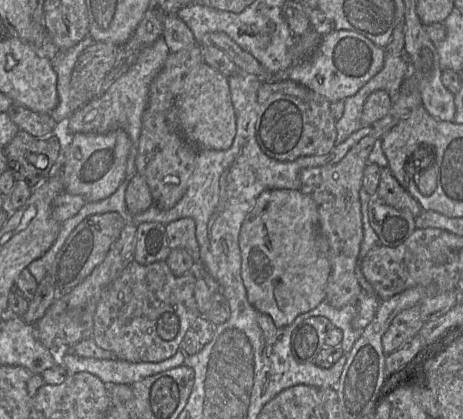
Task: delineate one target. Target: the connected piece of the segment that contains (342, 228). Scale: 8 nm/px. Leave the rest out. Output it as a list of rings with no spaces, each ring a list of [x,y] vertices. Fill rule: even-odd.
[[[411,65],[411,72],[401,84],[397,94],[393,95],[390,110],[371,127],[370,133],[366,137],[351,148],[338,163],[304,168],[300,171],[300,191],[315,201],[318,208],[320,231],[328,242],[331,272],[327,282],[325,301],[336,309],[346,305],[355,305],[363,293],[355,275],[355,267],[364,238],[359,192],[362,188],[363,172],[368,163],[368,156],[376,142],[379,142],[394,126],[419,106],[422,106],[421,96]]]

